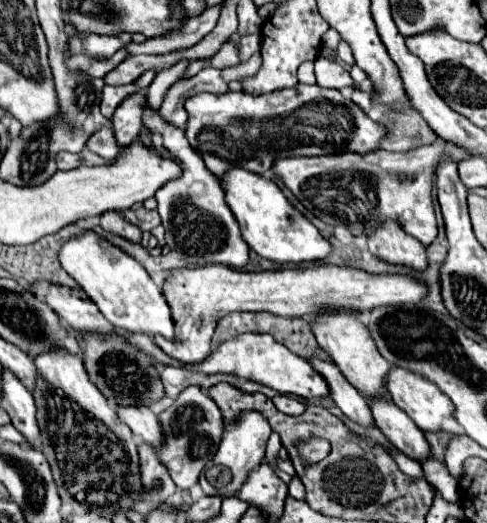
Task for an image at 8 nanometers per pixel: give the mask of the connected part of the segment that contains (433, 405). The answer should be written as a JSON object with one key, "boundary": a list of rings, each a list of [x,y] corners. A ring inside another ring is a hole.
{"boundary":[[[391,367],[389,375],[385,377],[385,391],[393,399],[393,403],[403,409],[419,429],[423,431],[441,431],[443,417],[453,417],[453,405],[449,403],[447,395],[429,379],[419,373],[413,373],[403,367]]]}

